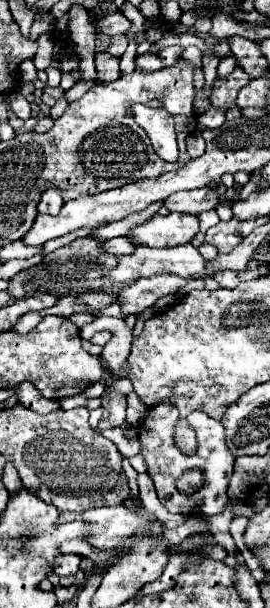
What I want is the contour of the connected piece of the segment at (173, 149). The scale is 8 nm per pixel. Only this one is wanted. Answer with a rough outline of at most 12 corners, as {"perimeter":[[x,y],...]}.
{"perimeter":[[134,104],[133,116],[151,138],[155,154],[177,162],[173,116]]}

